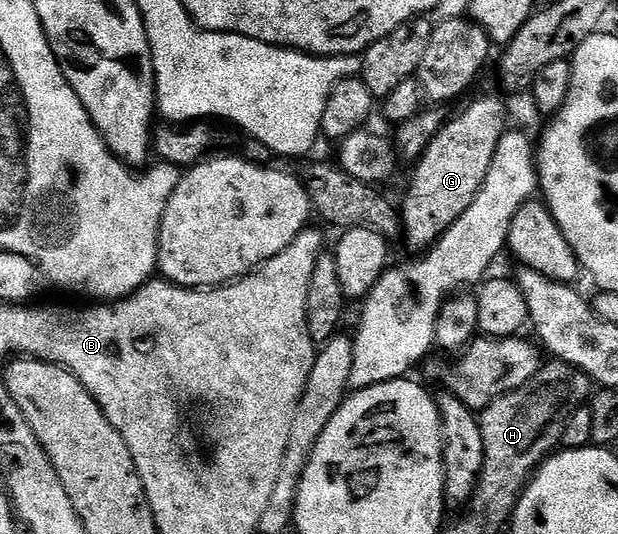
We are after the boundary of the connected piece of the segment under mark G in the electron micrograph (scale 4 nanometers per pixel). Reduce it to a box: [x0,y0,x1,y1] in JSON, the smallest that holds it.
[399,94,510,252]

